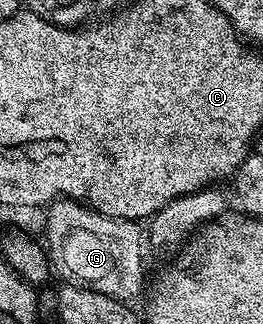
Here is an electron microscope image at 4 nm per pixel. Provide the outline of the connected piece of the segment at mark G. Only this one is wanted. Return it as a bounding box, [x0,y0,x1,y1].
[44,198,146,302]

